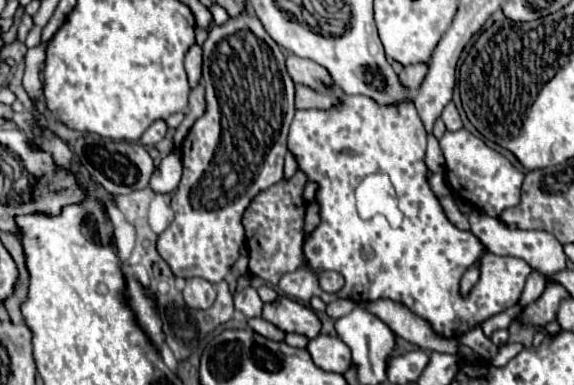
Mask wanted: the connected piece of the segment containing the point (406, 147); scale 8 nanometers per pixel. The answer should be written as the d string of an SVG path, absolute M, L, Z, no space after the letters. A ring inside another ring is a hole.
M330 85L330 91L338 97L338 105L330 109L302 109L296 111L294 121L290 125L288 135L288 151L296 157L300 171L318 185L316 203L320 205L320 225L304 243L304 265L292 273L286 273L278 287L298 301L308 303L314 295L324 303L332 303L336 299L352 299L356 303L370 303L378 299L392 299L408 307L414 315L422 317L430 323L432 331L440 337L458 339L472 327L484 323L486 319L506 311L516 305L520 293L524 289L524 281L532 267L516 257L496 257L488 253L470 231L456 229L448 217L444 215L438 197L432 193L428 185L428 167L424 163L426 157L426 129L422 119L416 113L412 103L382 107L376 101L364 95L346 95L336 85ZM372 173L386 173L396 187L400 209L404 213L404 221L398 229L392 229L384 217L374 217L370 221L362 221L356 211L354 189L358 183ZM480 259L480 279L470 289L468 295L460 293L460 279L470 265ZM322 271L338 271L344 275L346 285L338 293L326 293L318 285L318 273Z

